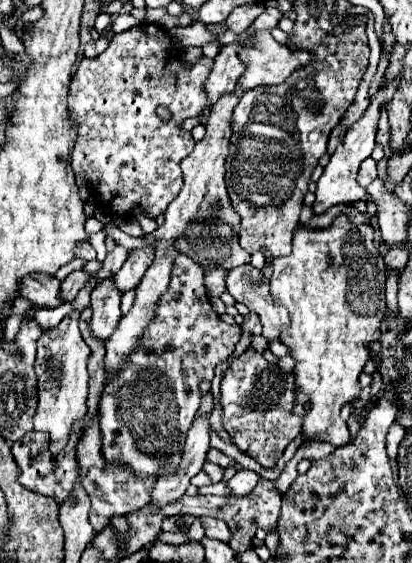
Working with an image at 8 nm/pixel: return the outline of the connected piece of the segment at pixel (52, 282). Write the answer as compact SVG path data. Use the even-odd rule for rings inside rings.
M27 275L19 283L19 295L39 307L45 305L45 307L53 309L53 307L61 305L59 285L61 283L53 275Z

